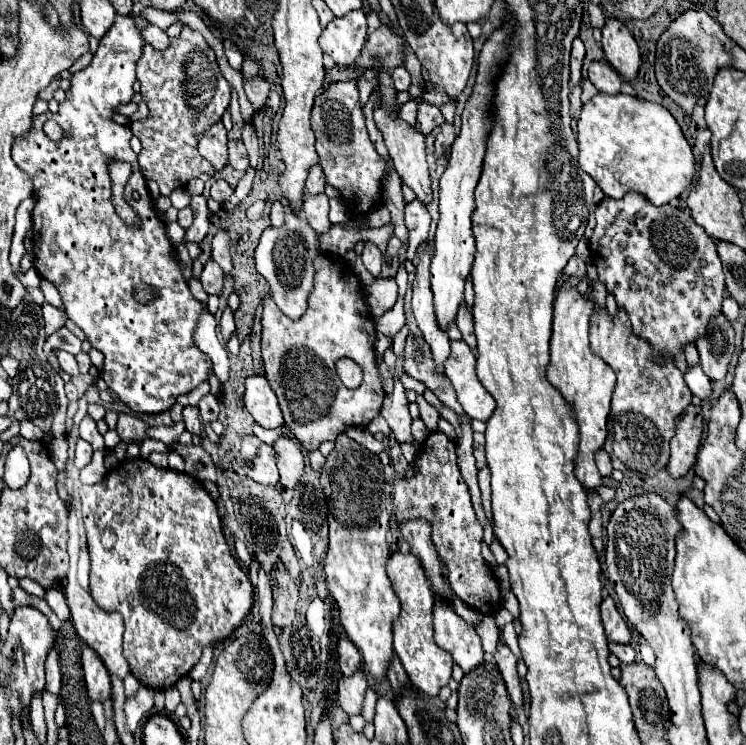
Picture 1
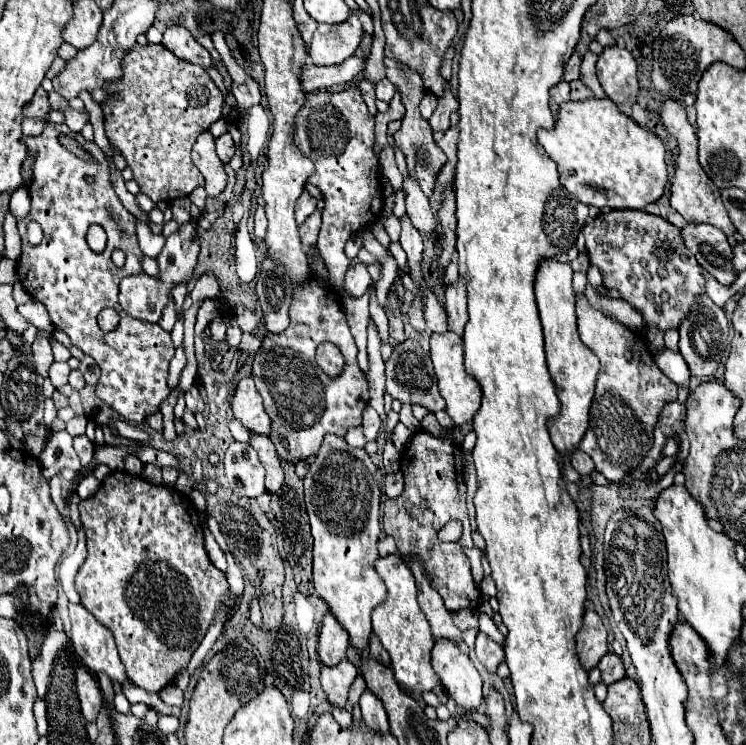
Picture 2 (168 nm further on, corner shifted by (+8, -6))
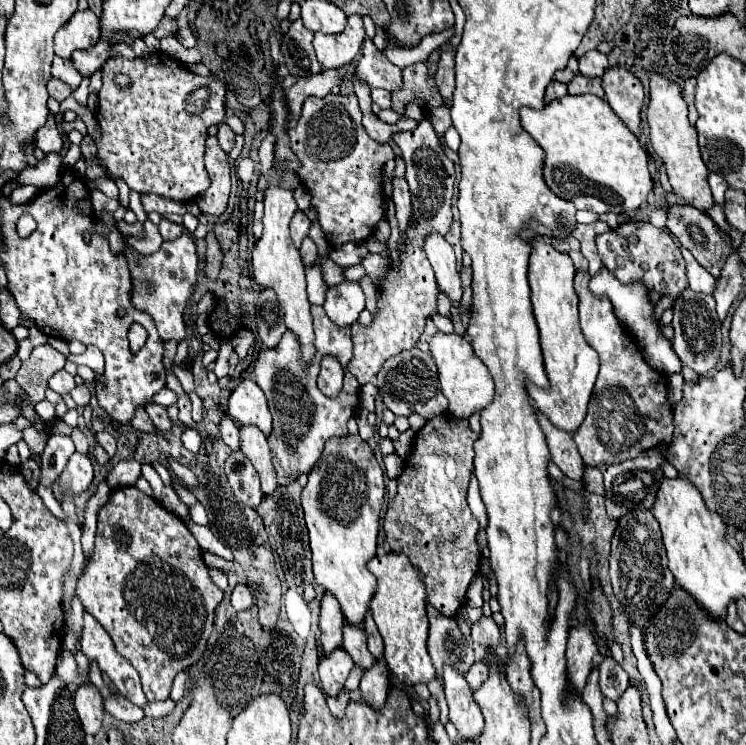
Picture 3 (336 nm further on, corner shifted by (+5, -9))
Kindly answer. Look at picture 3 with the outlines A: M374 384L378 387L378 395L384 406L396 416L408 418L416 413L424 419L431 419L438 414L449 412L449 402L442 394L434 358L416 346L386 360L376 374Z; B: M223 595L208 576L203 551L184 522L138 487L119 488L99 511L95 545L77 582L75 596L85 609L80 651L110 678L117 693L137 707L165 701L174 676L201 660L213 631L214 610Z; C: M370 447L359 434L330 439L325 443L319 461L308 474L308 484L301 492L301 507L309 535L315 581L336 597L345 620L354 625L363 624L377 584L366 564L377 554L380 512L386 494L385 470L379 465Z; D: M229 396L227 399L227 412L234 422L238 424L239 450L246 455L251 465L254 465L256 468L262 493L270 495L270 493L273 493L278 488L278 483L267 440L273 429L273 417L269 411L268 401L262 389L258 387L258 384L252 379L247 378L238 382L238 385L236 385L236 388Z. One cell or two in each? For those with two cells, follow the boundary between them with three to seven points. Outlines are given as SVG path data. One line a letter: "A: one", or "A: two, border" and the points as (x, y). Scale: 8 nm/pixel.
A: one
B: two, border (85, 612), (87, 611), (103, 627), (113, 646), (138, 673), (140, 686), (147, 701)
C: one
D: two, border (238, 425), (253, 425), (266, 438)

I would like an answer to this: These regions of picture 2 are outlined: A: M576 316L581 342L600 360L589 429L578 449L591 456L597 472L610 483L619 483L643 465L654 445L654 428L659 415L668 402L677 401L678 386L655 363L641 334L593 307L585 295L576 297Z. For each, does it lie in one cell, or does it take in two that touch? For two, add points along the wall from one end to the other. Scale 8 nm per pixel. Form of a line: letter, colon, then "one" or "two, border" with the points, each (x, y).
A: one

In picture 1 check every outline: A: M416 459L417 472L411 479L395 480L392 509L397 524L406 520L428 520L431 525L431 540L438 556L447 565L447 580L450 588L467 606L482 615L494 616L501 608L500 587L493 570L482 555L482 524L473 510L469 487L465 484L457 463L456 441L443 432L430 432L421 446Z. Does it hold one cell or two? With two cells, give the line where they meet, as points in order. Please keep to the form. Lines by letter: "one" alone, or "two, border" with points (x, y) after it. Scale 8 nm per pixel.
A: one

